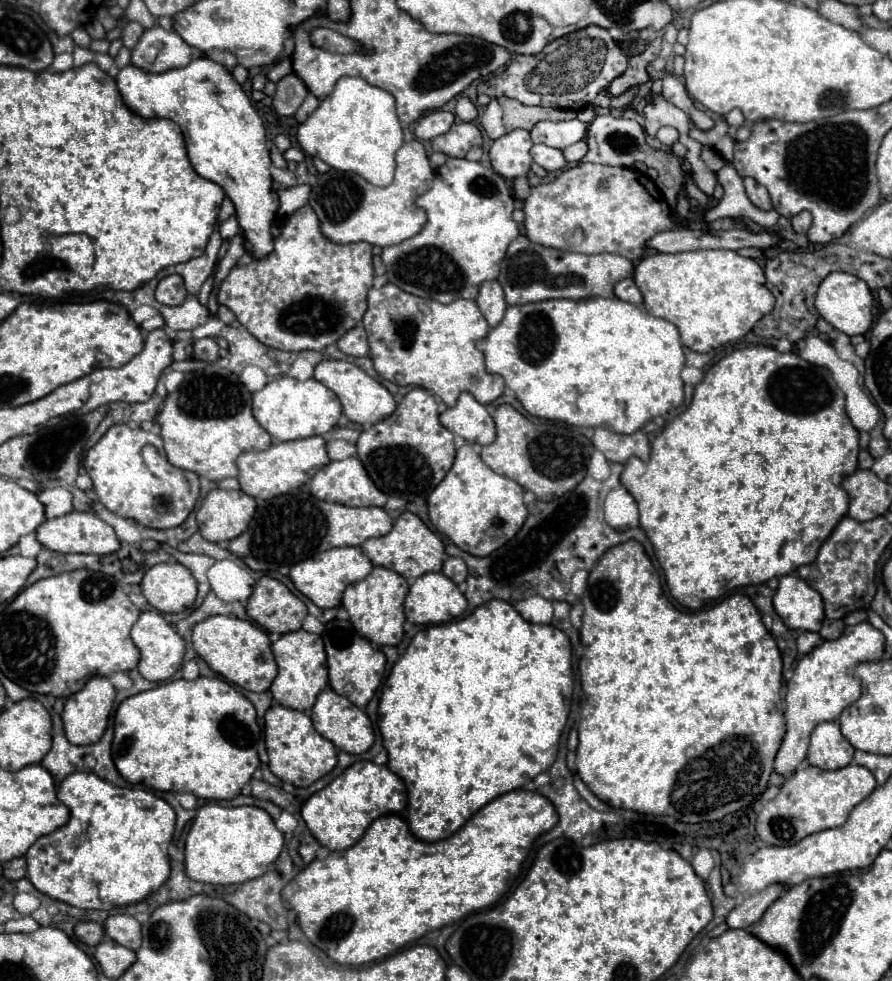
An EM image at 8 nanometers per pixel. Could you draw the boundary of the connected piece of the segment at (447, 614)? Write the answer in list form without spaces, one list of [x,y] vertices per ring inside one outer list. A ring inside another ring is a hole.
[[[426,573],[418,577],[404,601],[406,619],[416,625],[448,623],[466,609],[466,597],[442,573]]]

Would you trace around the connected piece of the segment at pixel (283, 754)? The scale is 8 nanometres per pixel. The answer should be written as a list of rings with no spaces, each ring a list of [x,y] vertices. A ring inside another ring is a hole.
[[[272,705],[266,711],[265,743],[270,757],[270,771],[296,787],[308,787],[330,773],[336,765],[336,747],[326,737],[320,737],[312,725],[308,713],[288,709],[282,705]]]

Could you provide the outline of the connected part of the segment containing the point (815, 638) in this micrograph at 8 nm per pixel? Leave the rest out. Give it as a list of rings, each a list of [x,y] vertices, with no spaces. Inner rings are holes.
[[[802,631],[798,635],[798,651],[800,653],[808,653],[812,651],[816,645],[822,645],[824,639],[818,635],[818,633],[812,633],[812,631]]]

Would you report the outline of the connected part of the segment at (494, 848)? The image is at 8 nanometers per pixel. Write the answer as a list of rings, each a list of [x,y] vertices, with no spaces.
[[[524,789],[496,797],[452,837],[434,843],[412,837],[402,817],[384,815],[372,821],[364,837],[350,849],[334,851],[326,859],[314,859],[282,889],[282,899],[298,913],[298,925],[310,943],[326,951],[332,961],[342,965],[380,961],[432,929],[440,929],[472,911],[496,905],[520,875],[532,843],[542,833],[550,831],[552,825],[556,825],[556,809],[552,809],[552,803],[544,795]]]

